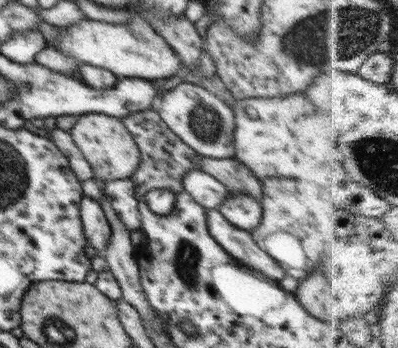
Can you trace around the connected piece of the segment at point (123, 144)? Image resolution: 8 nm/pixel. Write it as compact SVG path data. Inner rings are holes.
M101 113L79 115L70 133L75 144L82 150L85 160L91 165L95 180L107 182L131 178L140 165L141 151L120 118Z

